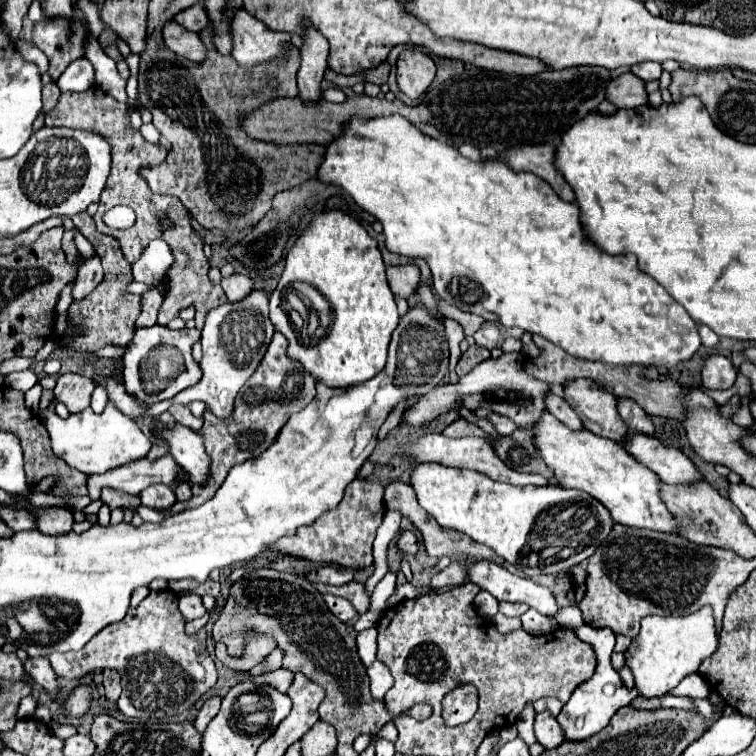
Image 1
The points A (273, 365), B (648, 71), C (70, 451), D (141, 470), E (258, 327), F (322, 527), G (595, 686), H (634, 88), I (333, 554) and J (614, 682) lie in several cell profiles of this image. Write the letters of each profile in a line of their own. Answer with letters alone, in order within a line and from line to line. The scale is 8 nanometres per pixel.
A
B
C
D
E
F I
G J
H

